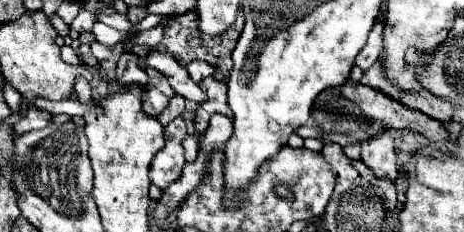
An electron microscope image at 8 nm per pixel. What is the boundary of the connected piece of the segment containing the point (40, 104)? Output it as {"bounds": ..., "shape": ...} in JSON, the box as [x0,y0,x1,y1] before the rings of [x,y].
{"bounds":[33,98,91,116],"shape":[[[37,98],[33,104],[41,110],[47,110],[49,114],[69,114],[69,116],[83,116],[91,108],[91,104],[81,104],[79,100],[51,102],[51,100],[45,100],[45,98]]]}

